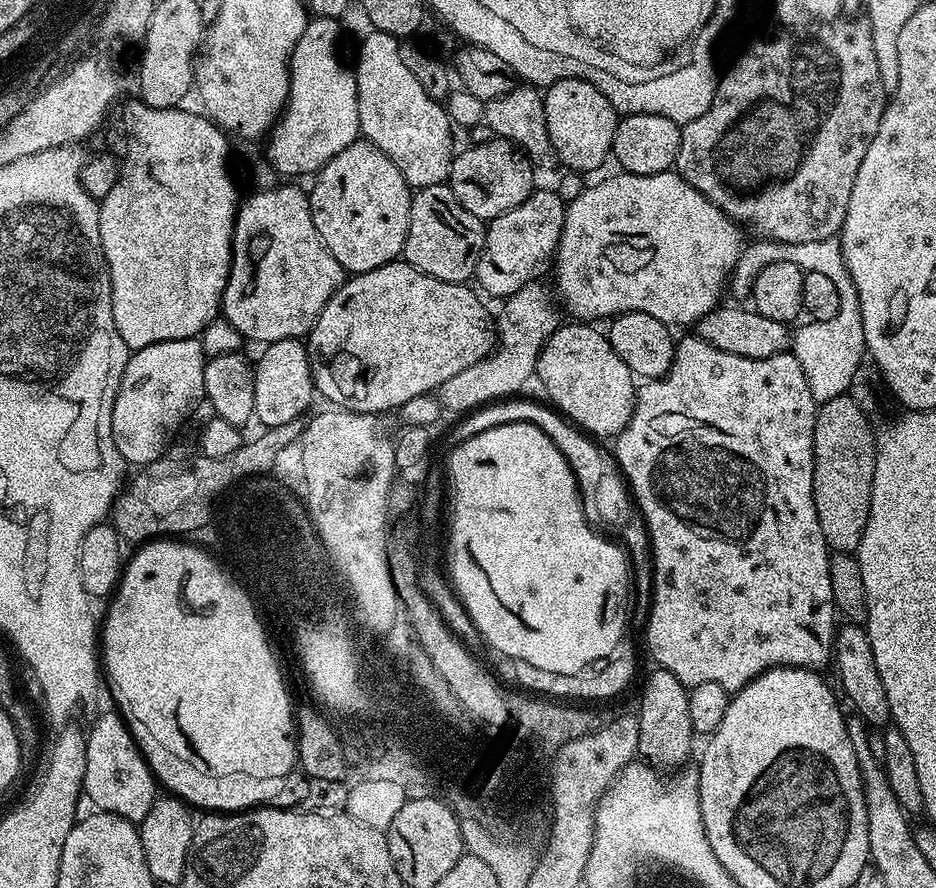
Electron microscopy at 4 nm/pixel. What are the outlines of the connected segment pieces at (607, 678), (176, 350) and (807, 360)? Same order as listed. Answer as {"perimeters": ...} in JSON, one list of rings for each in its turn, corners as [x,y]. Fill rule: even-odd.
{"perimeters":[[[[622,642],[610,650],[602,663],[595,670],[576,672],[573,676],[554,674],[550,670],[538,670],[538,666],[530,666],[530,662],[522,662],[518,658],[503,657],[499,662],[504,671],[505,681],[513,680],[517,689],[528,694],[535,694],[543,698],[559,698],[564,702],[588,702],[584,700],[612,700],[620,696],[632,684],[636,676],[636,648],[629,642]],[[600,668],[600,669],[599,669]],[[597,671],[597,672],[596,672]]],[[[199,339],[171,340],[158,342],[145,348],[135,349],[129,355],[120,385],[114,398],[112,411],[112,433],[114,446],[118,446],[118,454],[129,464],[135,466],[148,465],[165,455],[164,447],[172,440],[172,435],[180,428],[180,423],[196,408],[199,400],[205,399],[204,368],[206,357]]],[[[757,239],[755,243],[749,243],[745,247],[740,253],[738,262],[732,267],[730,292],[736,296],[747,297],[760,271],[774,262],[794,262],[794,266],[798,266],[803,272],[817,272],[826,274],[826,278],[834,278],[834,286],[838,286],[840,295],[838,314],[829,320],[804,322],[800,333],[797,336],[795,333],[790,348],[798,358],[798,366],[802,366],[802,374],[806,374],[810,394],[816,401],[823,402],[845,395],[849,391],[848,387],[851,386],[852,379],[856,376],[856,371],[860,368],[860,363],[866,360],[866,349],[858,290],[854,290],[854,282],[846,270],[839,239],[802,242],[801,244],[783,244],[777,240]]]]}

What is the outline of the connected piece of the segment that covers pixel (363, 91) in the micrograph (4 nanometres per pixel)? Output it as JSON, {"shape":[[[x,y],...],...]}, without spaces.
{"shape":[[[369,31],[369,36],[360,44],[354,59],[354,71],[356,73],[356,85],[358,86],[358,122],[363,139],[372,144],[402,174],[402,178],[408,184],[409,189],[425,188],[435,184],[443,184],[448,179],[448,173],[452,170],[452,132],[454,125],[448,118],[445,105],[435,100],[422,90],[421,83],[410,74],[408,67],[402,62],[399,54],[401,41],[395,36],[385,32]]]}

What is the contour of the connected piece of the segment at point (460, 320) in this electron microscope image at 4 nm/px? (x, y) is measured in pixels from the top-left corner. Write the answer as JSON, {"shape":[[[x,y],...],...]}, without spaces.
{"shape":[[[406,262],[383,264],[369,272],[357,272],[349,275],[340,285],[340,289],[326,302],[326,306],[322,306],[311,332],[306,337],[308,361],[315,391],[319,395],[321,392],[329,400],[329,405],[346,408],[350,412],[388,414],[391,408],[392,411],[399,410],[406,402],[410,402],[410,398],[429,395],[433,390],[438,389],[440,384],[446,382],[446,378],[454,378],[454,374],[462,374],[462,370],[466,370],[466,366],[474,366],[474,362],[486,358],[497,343],[493,317],[491,315],[488,317],[488,312],[484,309],[483,304],[485,301],[475,291],[472,293],[470,289],[471,287],[462,284],[451,284],[442,282],[438,278],[430,278],[430,274],[422,274],[417,268]]]}

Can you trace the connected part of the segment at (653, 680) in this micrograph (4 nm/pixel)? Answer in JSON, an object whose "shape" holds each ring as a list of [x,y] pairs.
{"shape":[[[659,666],[644,680],[644,689],[640,692],[640,737],[638,738],[639,755],[651,767],[657,770],[672,768],[680,770],[685,767],[688,755],[692,752],[692,723],[688,713],[688,688],[670,670]]]}

